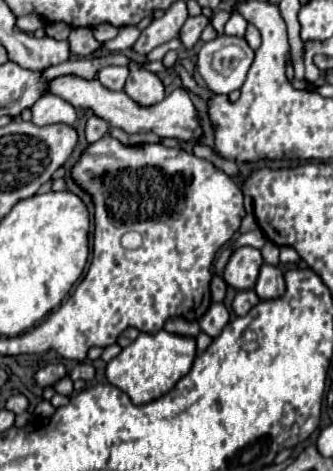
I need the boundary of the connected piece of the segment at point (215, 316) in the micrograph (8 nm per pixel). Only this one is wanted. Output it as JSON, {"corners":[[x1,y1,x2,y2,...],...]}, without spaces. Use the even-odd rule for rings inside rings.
{"corners":[[213,302,211,308,203,314,203,318,199,320,199,326,205,334,209,334,211,338,219,336,223,326,229,322,229,310,225,308,223,302]]}

